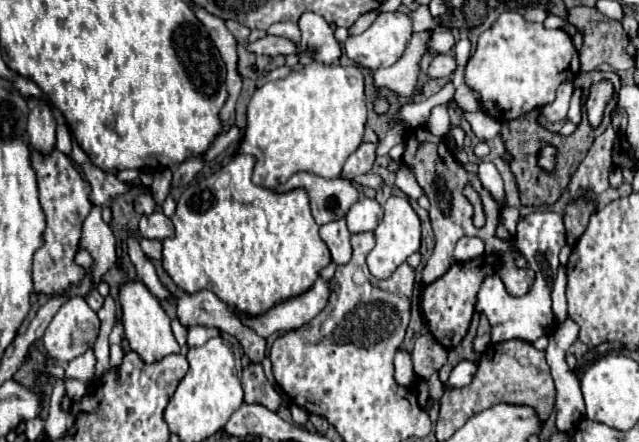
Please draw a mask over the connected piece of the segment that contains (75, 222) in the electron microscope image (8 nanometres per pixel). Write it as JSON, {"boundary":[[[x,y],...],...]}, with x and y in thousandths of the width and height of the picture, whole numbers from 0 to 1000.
{"boundary":[[[47,342],[47,369],[59,400],[63,459],[72,482],[72,523],[69,523],[69,559],[63,559],[53,577],[53,658],[69,667],[91,667],[106,658],[116,645],[125,645],[135,613],[116,595],[125,523],[135,486],[144,473],[141,459],[141,414],[128,405],[116,369],[106,351],[94,351],[94,342],[81,342],[75,351]]]}

